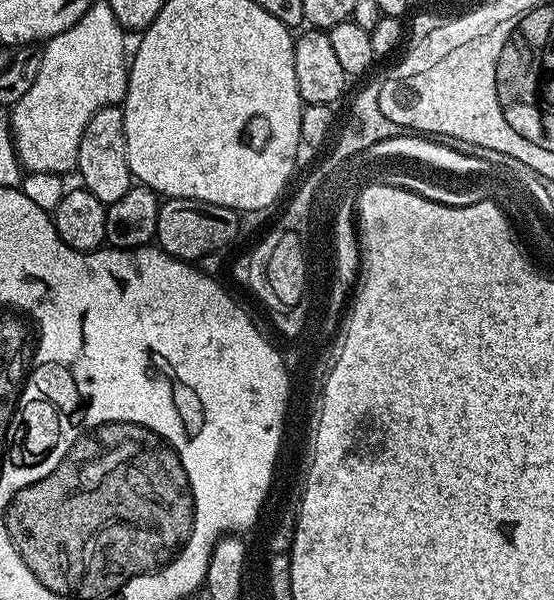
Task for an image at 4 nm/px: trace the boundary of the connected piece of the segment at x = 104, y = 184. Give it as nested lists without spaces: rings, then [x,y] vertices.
[[[111,106],[101,108],[96,115],[88,122],[88,126],[82,135],[80,150],[78,151],[77,175],[82,175],[81,183],[86,191],[91,192],[99,202],[104,205],[115,204],[132,187],[132,177],[128,164],[128,154],[126,153],[126,113],[121,107]]]

